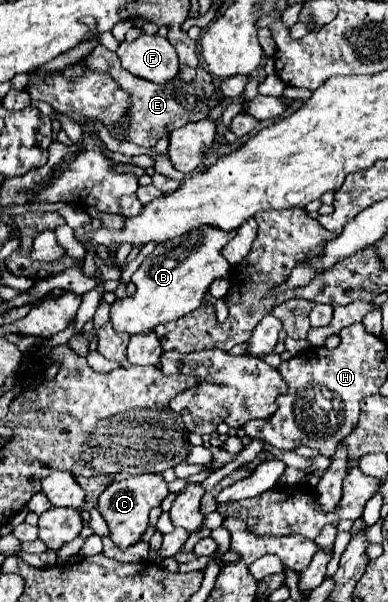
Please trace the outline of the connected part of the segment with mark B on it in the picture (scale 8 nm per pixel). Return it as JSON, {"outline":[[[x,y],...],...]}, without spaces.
{"outline":[[[200,227],[196,231],[190,231],[186,235],[180,235],[176,239],[172,239],[170,243],[158,245],[146,259],[144,263],[138,267],[138,271],[132,275],[132,281],[136,285],[136,293],[124,299],[116,299],[110,305],[110,323],[116,331],[120,333],[128,333],[128,335],[142,335],[142,333],[150,333],[154,331],[156,325],[160,323],[170,323],[176,321],[188,313],[192,313],[196,307],[202,305],[202,297],[206,293],[206,289],[210,287],[210,283],[214,279],[222,279],[230,273],[230,265],[226,263],[226,259],[220,253],[220,247],[224,247],[230,239],[234,237],[234,231],[220,231],[216,227]]]}

